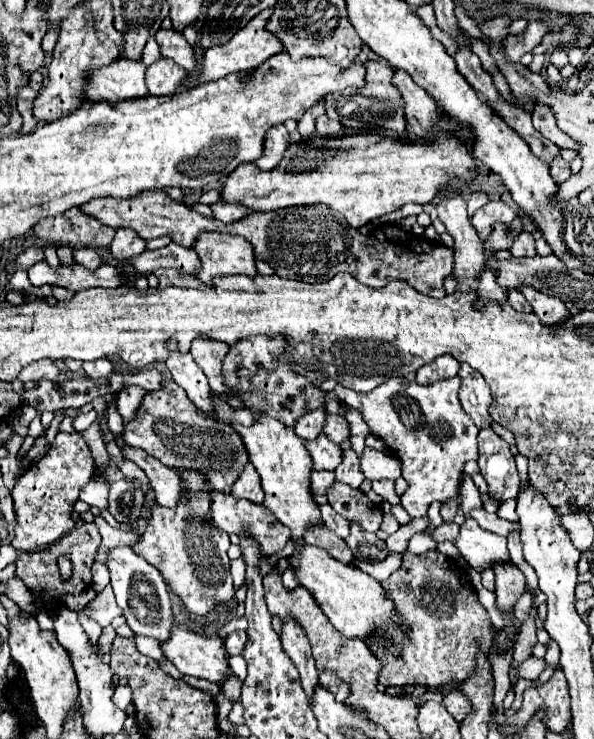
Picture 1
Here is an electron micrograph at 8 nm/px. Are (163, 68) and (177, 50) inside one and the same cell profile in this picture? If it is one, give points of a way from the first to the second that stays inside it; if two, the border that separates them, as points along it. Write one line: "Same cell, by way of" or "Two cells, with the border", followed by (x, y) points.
Two cells, with the border (162, 58), (171, 59), (172, 61), (174, 61), (174, 63), (177, 63), (180, 67), (182, 67), (182, 69), (185, 69), (189, 74)

